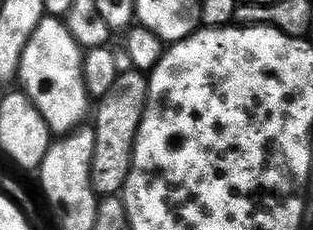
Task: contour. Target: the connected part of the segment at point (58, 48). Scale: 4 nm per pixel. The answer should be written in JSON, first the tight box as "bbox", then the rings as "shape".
{"bbox":[18,17,89,136],"shape":[[[44,17],[33,37],[29,37],[29,45],[25,45],[18,82],[23,82],[22,90],[37,105],[56,136],[71,134],[86,120],[83,118],[87,115],[89,96],[83,76],[84,58],[84,48],[79,46],[73,33],[69,33],[62,18]]]}

